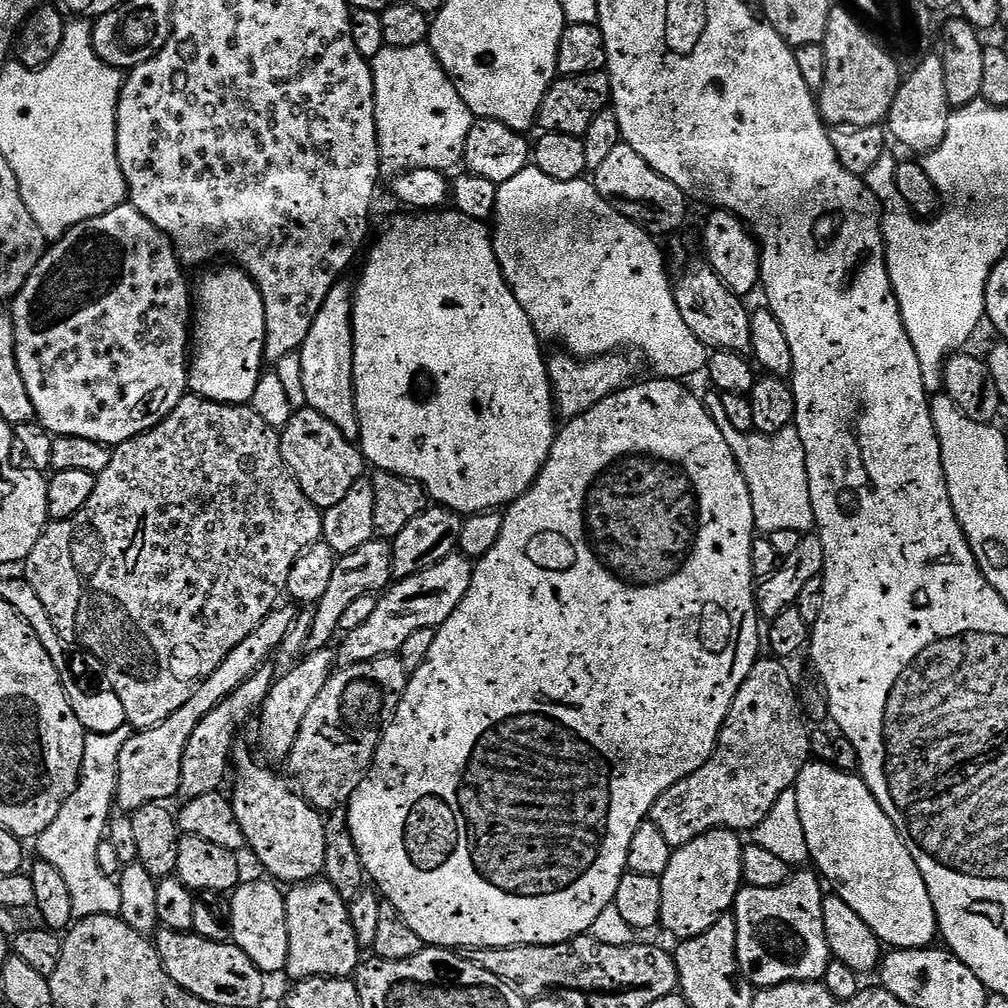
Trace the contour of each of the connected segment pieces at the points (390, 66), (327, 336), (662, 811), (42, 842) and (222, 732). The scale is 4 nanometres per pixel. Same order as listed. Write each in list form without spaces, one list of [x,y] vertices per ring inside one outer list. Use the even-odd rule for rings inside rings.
[[[427,43],[409,48],[379,52],[370,62],[376,99],[376,133],[380,147],[380,167],[385,173],[399,174],[409,168],[439,168],[449,170],[464,158],[466,134],[474,123],[472,111],[462,102],[454,82],[444,72],[434,50]]]
[[[350,283],[335,284],[326,294],[326,302],[322,302],[322,310],[318,310],[318,318],[314,318],[314,326],[310,326],[310,334],[306,334],[306,342],[302,342],[299,354],[302,360],[303,393],[306,394],[307,407],[313,408],[326,422],[334,422],[346,439],[353,442],[360,439],[360,423],[356,409],[356,387],[354,386],[354,330],[352,329],[352,301],[354,288]]]
[[[779,658],[757,659],[756,665],[746,674],[746,682],[734,694],[730,714],[716,739],[714,754],[694,774],[682,778],[658,802],[654,802],[651,819],[658,831],[670,842],[673,850],[694,842],[702,834],[715,828],[728,828],[737,834],[751,833],[770,814],[770,806],[782,798],[782,794],[793,791],[798,774],[809,763],[812,756],[812,732],[802,707],[802,696],[796,692],[796,684],[788,673],[789,665]]]
[[[125,726],[122,730],[113,730],[111,734],[94,734],[87,733],[84,737],[84,753],[82,754],[82,770],[80,777],[76,783],[76,789],[70,794],[70,798],[66,798],[66,802],[62,806],[62,810],[58,810],[58,818],[54,818],[54,822],[50,822],[50,826],[46,826],[46,830],[34,841],[36,847],[36,856],[41,860],[50,862],[50,866],[54,866],[54,870],[58,870],[58,874],[62,874],[67,888],[70,890],[70,898],[74,901],[74,917],[83,918],[85,916],[119,916],[122,910],[122,894],[120,893],[119,883],[113,877],[102,874],[102,866],[98,866],[98,846],[105,840],[108,831],[108,820],[112,817],[114,805],[116,804],[116,787],[118,786],[118,754],[122,754],[122,746],[126,746],[126,742],[134,735],[131,727]]]
[[[271,663],[263,664],[234,694],[230,694],[198,726],[194,726],[194,734],[190,734],[190,742],[186,742],[186,750],[182,753],[182,778],[180,779],[179,795],[184,800],[199,798],[201,794],[221,791],[225,786],[224,779],[230,776],[230,761],[234,756],[234,747],[237,745],[236,735],[240,727],[248,719],[255,717],[264,707],[266,698],[270,694],[273,684],[278,679],[278,672],[272,669]]]

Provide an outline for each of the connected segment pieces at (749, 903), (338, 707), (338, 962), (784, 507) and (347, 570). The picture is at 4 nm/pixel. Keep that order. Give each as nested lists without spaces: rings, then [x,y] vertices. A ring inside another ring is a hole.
[[[800,870],[789,875],[788,881],[782,886],[773,888],[741,887],[736,896],[734,915],[738,926],[738,966],[740,973],[751,982],[753,989],[773,988],[779,984],[790,982],[823,981],[828,964],[833,960],[833,954],[828,949],[826,934],[822,926],[822,906],[826,895],[825,889],[820,889],[822,880],[815,871]]]
[[[399,655],[379,656],[373,660],[350,664],[333,671],[326,686],[322,686],[322,694],[314,698],[306,718],[302,718],[298,738],[294,742],[286,764],[287,767],[292,767],[293,774],[300,779],[298,788],[304,799],[320,809],[321,813],[331,814],[343,809],[364,781],[380,745],[386,718],[392,717],[398,710],[398,702],[402,702],[402,694],[406,694],[409,679],[410,674],[402,666]]]
[[[323,878],[305,880],[293,884],[284,897],[286,906],[286,934],[288,935],[288,957],[284,972],[289,981],[309,980],[310,978],[355,977],[362,963],[362,949],[350,922],[349,901],[343,900]]]
[[[712,388],[707,391],[706,394],[703,393],[701,400],[706,405],[710,418],[714,418],[714,426],[722,430],[726,446],[730,446],[730,454],[734,454],[746,478],[746,486],[750,486],[750,502],[753,503],[757,531],[767,536],[771,536],[776,530],[798,530],[802,534],[809,533],[816,519],[814,506],[810,502],[806,454],[796,427],[784,428],[773,436],[763,436],[761,432],[755,430],[750,432],[734,430],[734,426],[730,426],[730,417],[722,406],[720,393]]]
[[[374,538],[366,542],[366,546],[358,546],[358,550],[339,557],[334,566],[334,575],[330,578],[330,586],[311,613],[312,633],[307,651],[317,652],[329,647],[333,643],[331,640],[335,641],[340,632],[342,613],[358,598],[383,593],[392,583],[392,546],[389,541]]]

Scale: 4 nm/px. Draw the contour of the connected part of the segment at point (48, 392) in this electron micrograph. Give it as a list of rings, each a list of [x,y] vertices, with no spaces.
[[[128,202],[98,218],[90,218],[74,226],[45,251],[26,286],[22,286],[20,293],[11,301],[10,311],[16,335],[18,370],[22,374],[22,382],[26,382],[26,394],[30,394],[30,402],[34,402],[36,420],[53,437],[90,438],[90,442],[115,446],[149,432],[171,414],[174,406],[178,406],[180,399],[189,391],[190,329],[194,324],[194,300],[190,288],[188,292],[188,280],[184,277],[184,271],[185,265],[177,256],[168,236],[162,234],[162,230],[158,230],[158,226],[150,222],[150,218],[142,218],[142,214],[138,214],[138,210]]]

